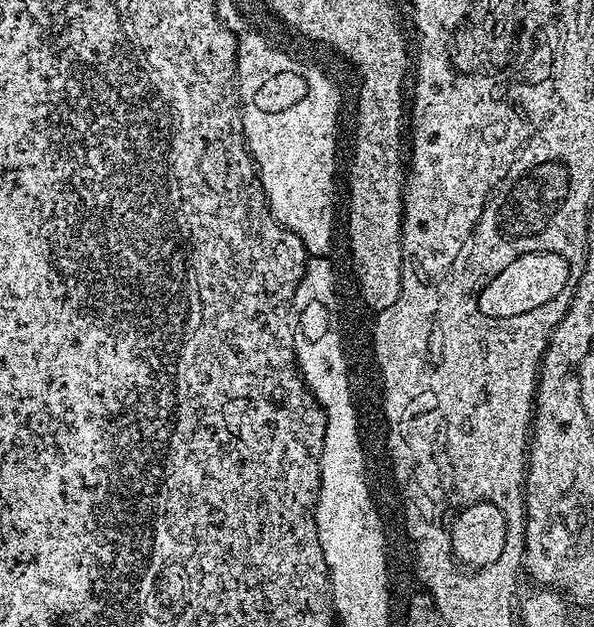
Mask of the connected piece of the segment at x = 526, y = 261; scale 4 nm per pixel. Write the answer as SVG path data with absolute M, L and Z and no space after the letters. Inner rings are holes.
M531 252L515 259L499 274L489 277L479 294L479 312L488 318L510 318L534 310L550 302L566 286L569 280L569 264L563 255L553 252Z

